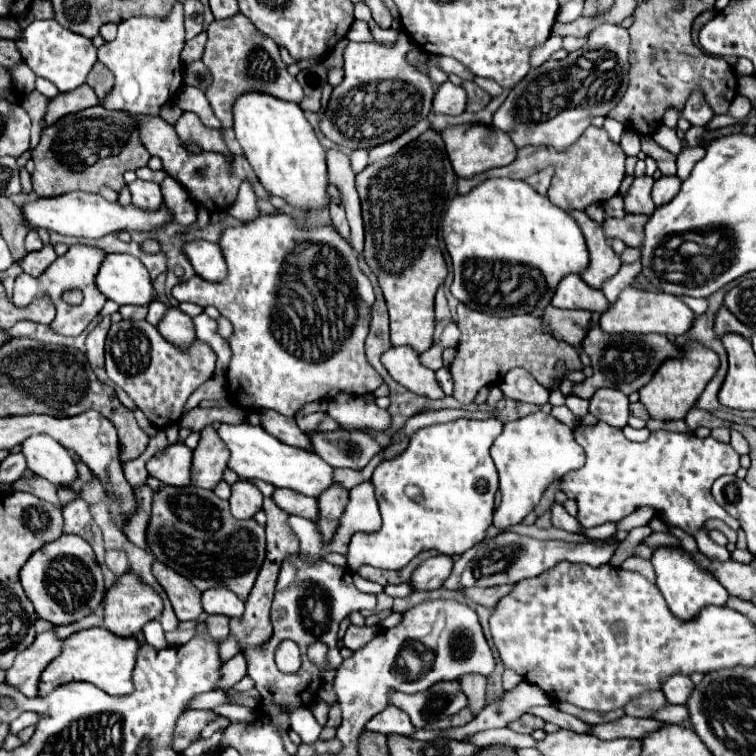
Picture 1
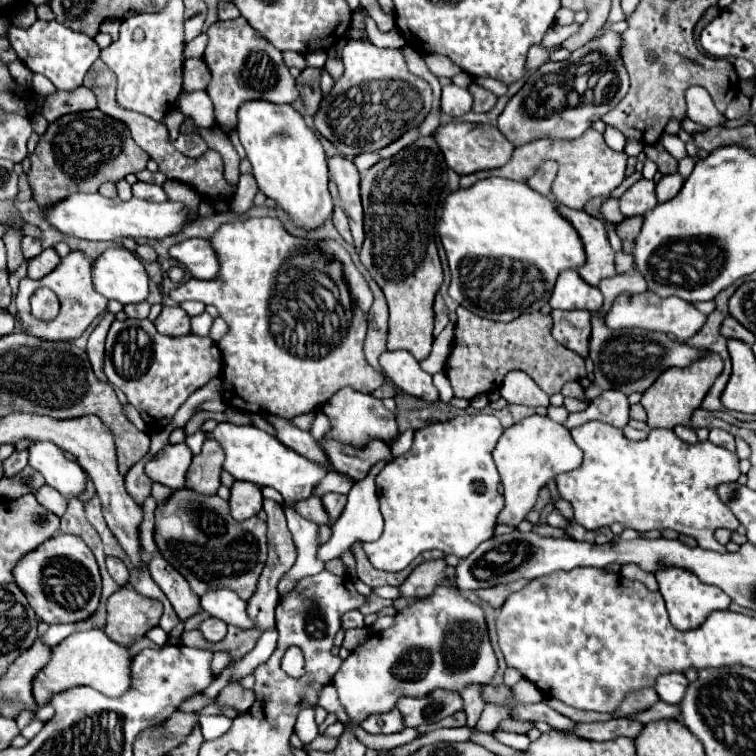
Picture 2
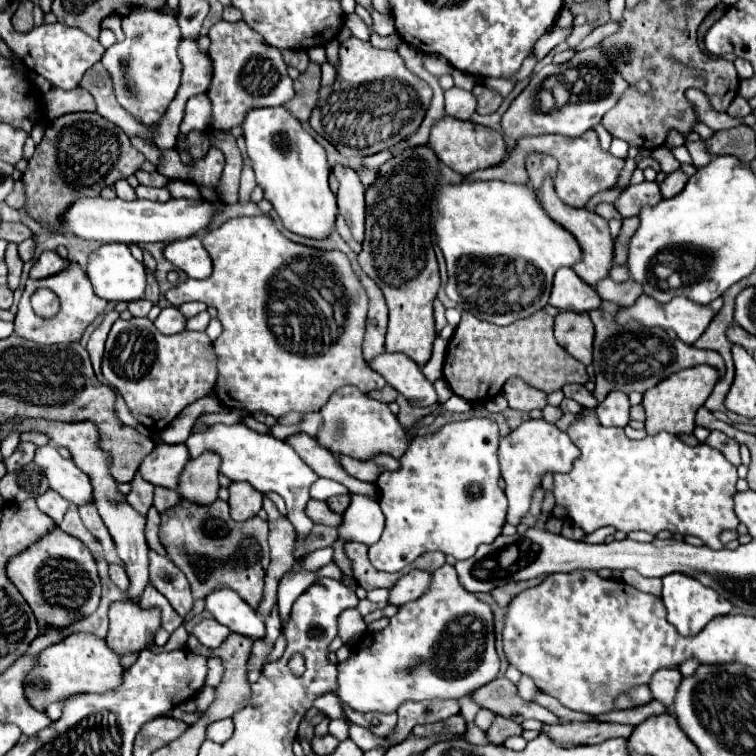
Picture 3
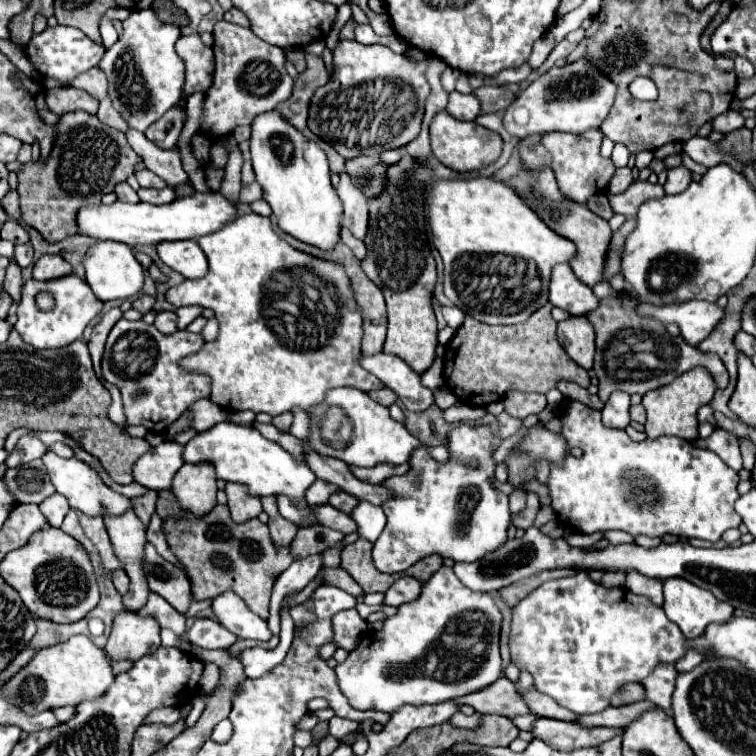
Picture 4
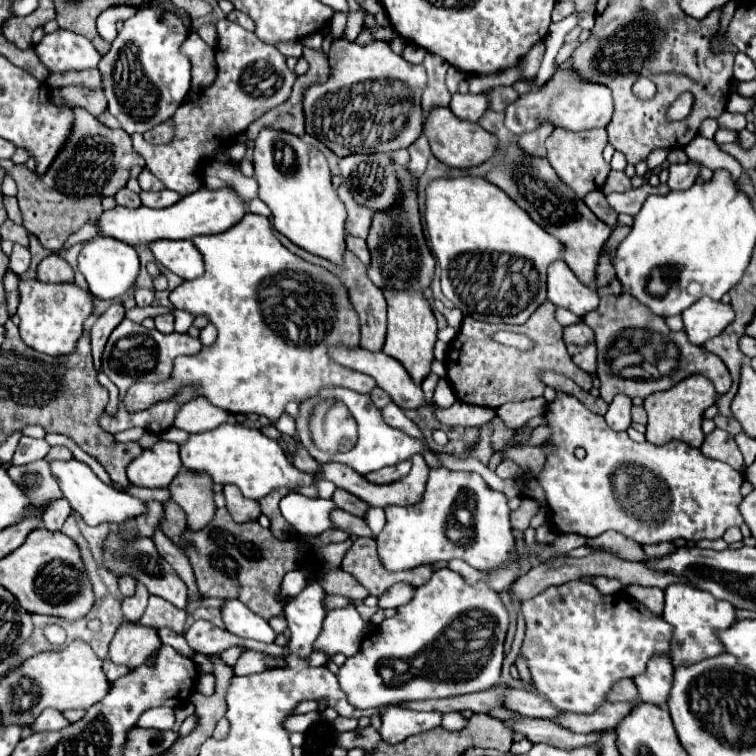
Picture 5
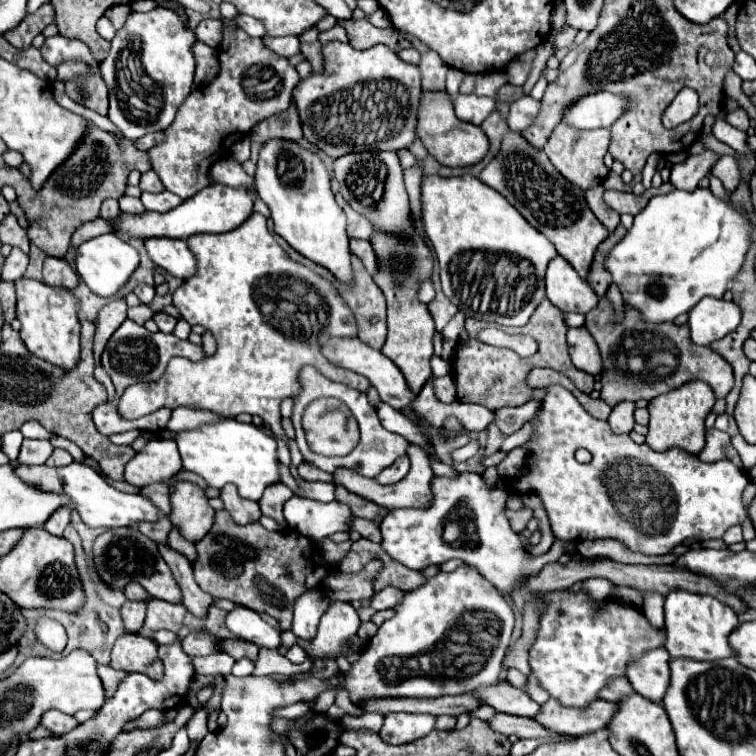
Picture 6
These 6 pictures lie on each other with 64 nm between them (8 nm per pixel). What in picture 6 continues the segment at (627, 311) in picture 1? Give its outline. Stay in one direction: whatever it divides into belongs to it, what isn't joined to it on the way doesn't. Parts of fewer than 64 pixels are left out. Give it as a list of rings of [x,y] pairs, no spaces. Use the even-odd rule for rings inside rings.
[[[704,298],[696,308],[688,312],[688,328],[694,344],[708,346],[714,340],[724,338],[740,324],[740,308],[734,302]]]

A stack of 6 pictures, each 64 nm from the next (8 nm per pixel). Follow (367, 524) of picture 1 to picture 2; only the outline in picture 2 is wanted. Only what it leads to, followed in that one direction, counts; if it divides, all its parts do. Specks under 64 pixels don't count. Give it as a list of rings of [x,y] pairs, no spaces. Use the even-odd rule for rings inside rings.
[[[406,430],[390,445],[392,455],[396,458],[410,450],[415,430]],[[380,461],[374,465],[370,471],[370,474],[364,478],[364,480],[358,480],[354,482],[352,490],[348,492],[348,504],[342,512],[342,516],[336,520],[336,524],[332,526],[332,536],[328,542],[324,542],[320,548],[318,548],[318,558],[322,562],[328,562],[336,556],[342,556],[346,550],[350,550],[350,546],[358,540],[362,542],[372,542],[376,538],[380,538],[382,534],[382,514],[378,510],[378,496],[376,496],[376,484],[375,478],[378,472],[386,465],[385,461]]]

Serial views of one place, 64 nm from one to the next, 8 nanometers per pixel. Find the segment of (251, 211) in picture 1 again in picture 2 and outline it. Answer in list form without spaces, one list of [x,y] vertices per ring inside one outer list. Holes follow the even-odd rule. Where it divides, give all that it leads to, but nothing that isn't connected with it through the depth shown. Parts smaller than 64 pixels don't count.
[[[242,174],[240,180],[238,180],[238,188],[236,188],[236,194],[230,202],[230,210],[236,214],[236,216],[242,216],[246,214],[250,208],[252,208],[252,200],[258,192],[258,186],[256,186],[256,180],[252,174]]]

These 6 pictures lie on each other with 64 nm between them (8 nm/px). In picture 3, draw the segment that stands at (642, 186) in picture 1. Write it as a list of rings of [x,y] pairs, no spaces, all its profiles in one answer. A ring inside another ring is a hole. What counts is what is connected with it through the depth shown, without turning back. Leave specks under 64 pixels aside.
[[[644,180],[642,184],[628,186],[614,206],[622,214],[622,218],[630,218],[630,216],[638,216],[642,206],[656,206],[660,200],[662,196],[658,184]]]

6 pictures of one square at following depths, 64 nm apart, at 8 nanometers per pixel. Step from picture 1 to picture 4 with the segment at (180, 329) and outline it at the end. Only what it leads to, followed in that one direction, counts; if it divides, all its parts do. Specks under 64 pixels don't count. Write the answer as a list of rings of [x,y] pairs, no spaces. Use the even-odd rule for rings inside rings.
[[[164,310],[164,312],[158,312],[154,326],[156,326],[162,334],[174,334],[174,332],[178,330],[176,320],[178,320],[176,312],[172,312],[172,310]]]

